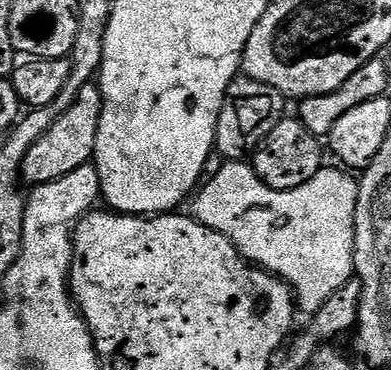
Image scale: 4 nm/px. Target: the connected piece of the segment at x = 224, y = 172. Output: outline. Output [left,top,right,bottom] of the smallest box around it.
[192,161,358,316]

